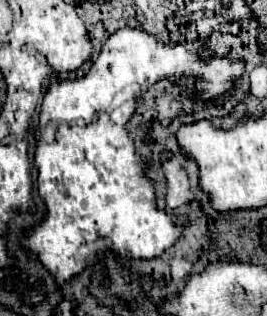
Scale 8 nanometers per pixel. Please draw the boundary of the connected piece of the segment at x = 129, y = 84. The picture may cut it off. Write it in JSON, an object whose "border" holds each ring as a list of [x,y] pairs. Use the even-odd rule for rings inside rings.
{"border":[[[121,27],[107,37],[87,75],[51,81],[47,93],[43,95],[39,123],[35,129],[35,167],[39,171],[37,189],[47,207],[47,215],[25,231],[21,245],[37,255],[41,265],[55,277],[57,285],[63,285],[85,269],[81,247],[101,237],[109,237],[116,251],[121,255],[123,252],[130,253],[133,259],[155,258],[181,239],[185,227],[175,223],[175,219],[165,219],[167,211],[157,207],[155,185],[149,177],[151,165],[147,165],[147,161],[137,153],[135,143],[127,131],[127,123],[135,115],[137,99],[161,79],[177,83],[183,77],[193,77],[193,89],[185,89],[183,95],[191,97],[195,103],[213,103],[215,107],[221,107],[229,99],[235,83],[243,77],[245,63],[221,57],[205,45],[199,51],[201,53],[189,51],[185,43],[163,43],[139,27]]]}

